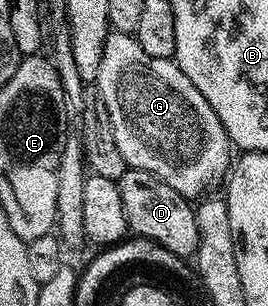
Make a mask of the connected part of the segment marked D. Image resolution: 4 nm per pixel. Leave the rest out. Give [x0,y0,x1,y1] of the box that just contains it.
[119,168,200,259]

